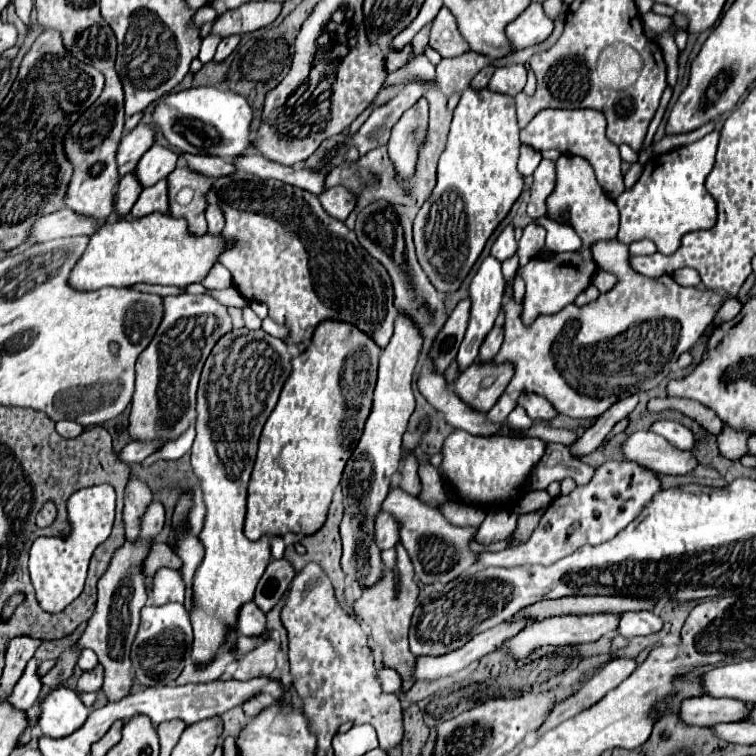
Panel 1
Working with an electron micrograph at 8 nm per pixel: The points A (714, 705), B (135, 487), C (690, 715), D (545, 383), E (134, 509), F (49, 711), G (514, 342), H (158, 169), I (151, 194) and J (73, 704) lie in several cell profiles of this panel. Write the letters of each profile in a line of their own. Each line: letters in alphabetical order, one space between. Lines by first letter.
A C
B E
D G
F J
H
I

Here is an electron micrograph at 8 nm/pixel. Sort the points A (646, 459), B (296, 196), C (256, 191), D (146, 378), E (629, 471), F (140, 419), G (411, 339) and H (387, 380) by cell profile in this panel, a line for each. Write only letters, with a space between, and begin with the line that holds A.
A
B C
D F
E
G H

